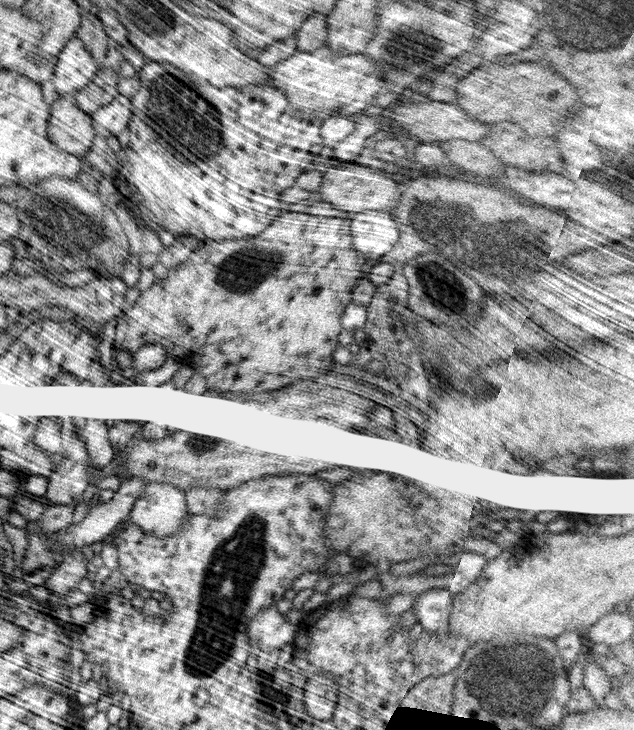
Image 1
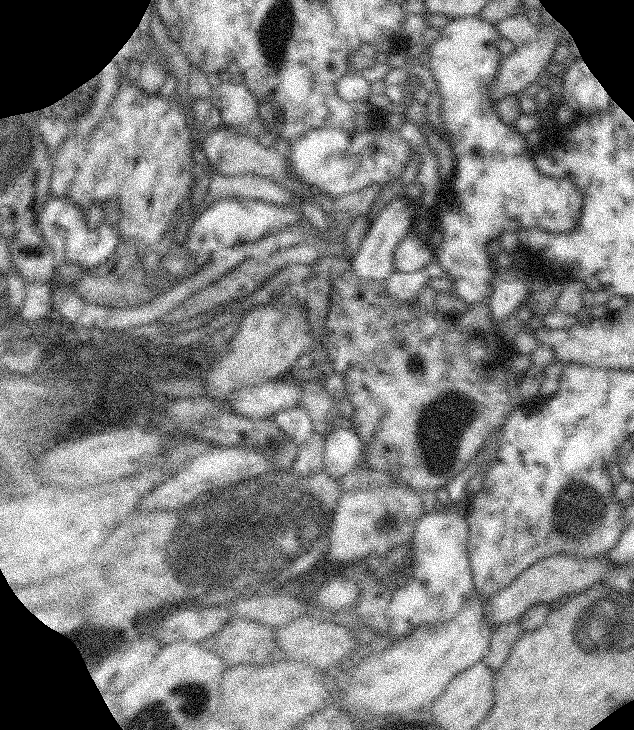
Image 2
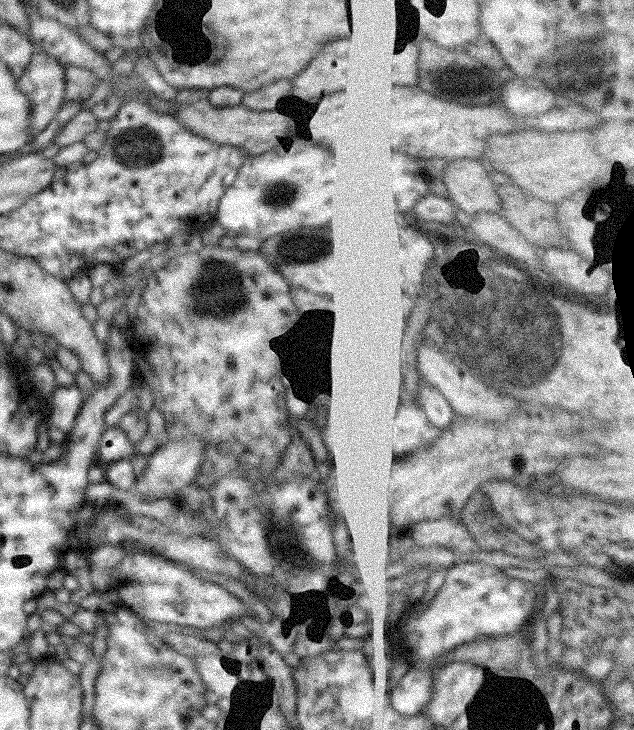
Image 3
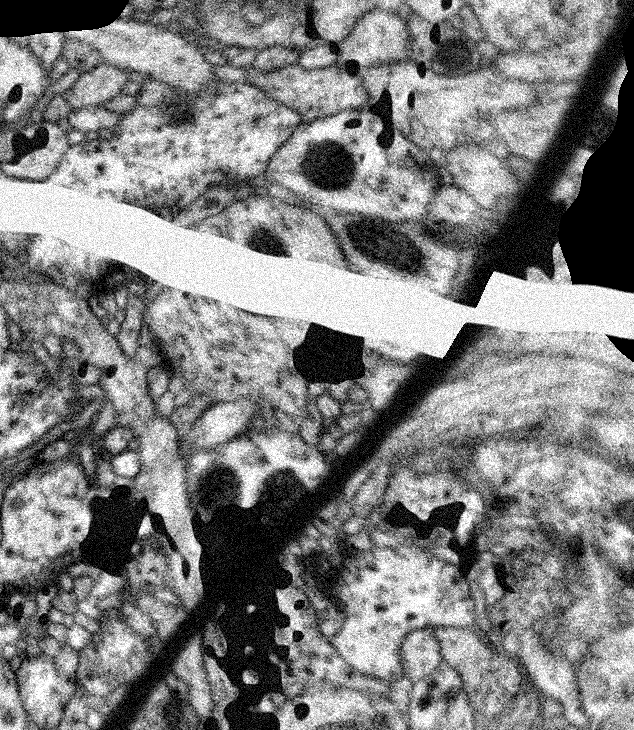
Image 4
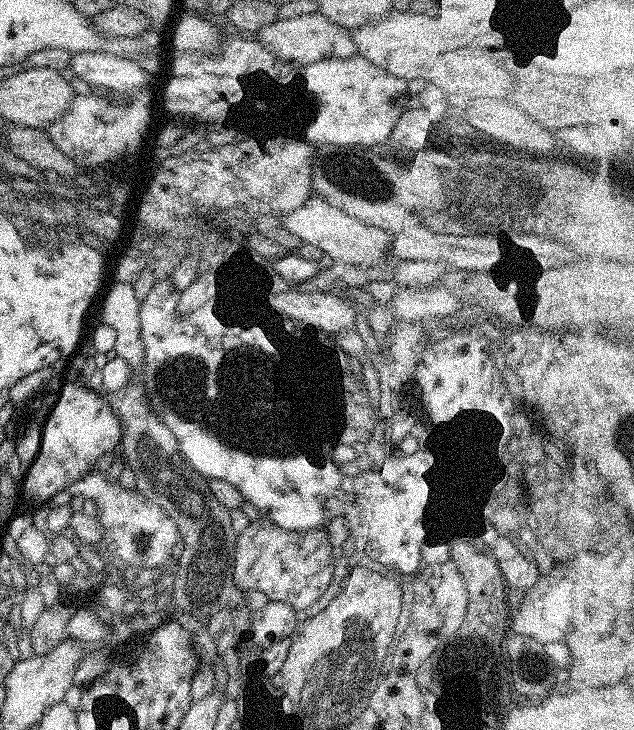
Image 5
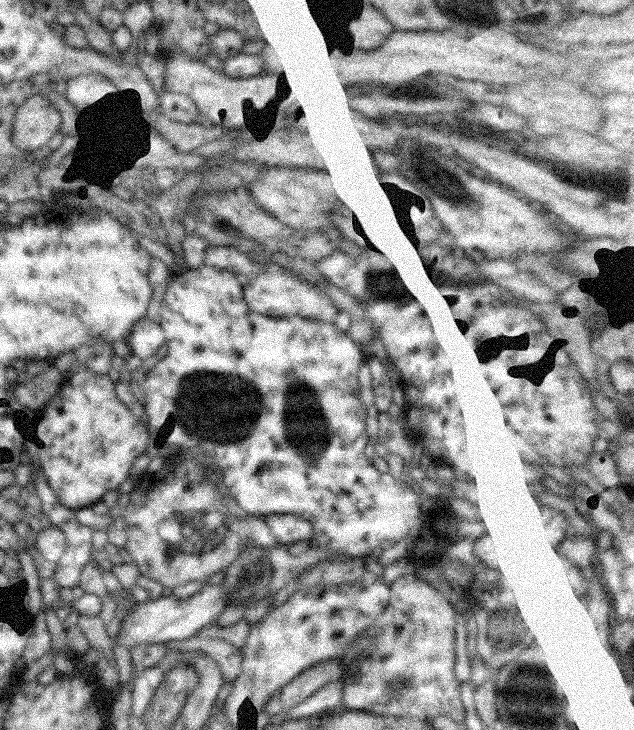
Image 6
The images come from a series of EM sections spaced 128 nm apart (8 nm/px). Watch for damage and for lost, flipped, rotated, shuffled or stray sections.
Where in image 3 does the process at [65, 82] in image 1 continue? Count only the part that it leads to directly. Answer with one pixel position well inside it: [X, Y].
[44, 81]

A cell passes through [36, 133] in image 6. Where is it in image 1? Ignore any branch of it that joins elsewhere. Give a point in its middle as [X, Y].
[70, 130]

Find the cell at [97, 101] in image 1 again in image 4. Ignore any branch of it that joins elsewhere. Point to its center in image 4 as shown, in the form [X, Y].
[97, 86]

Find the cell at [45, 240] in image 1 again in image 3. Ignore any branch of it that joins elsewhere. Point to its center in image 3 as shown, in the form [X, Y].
[32, 299]

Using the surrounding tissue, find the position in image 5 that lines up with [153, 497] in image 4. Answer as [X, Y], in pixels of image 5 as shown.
[132, 402]

